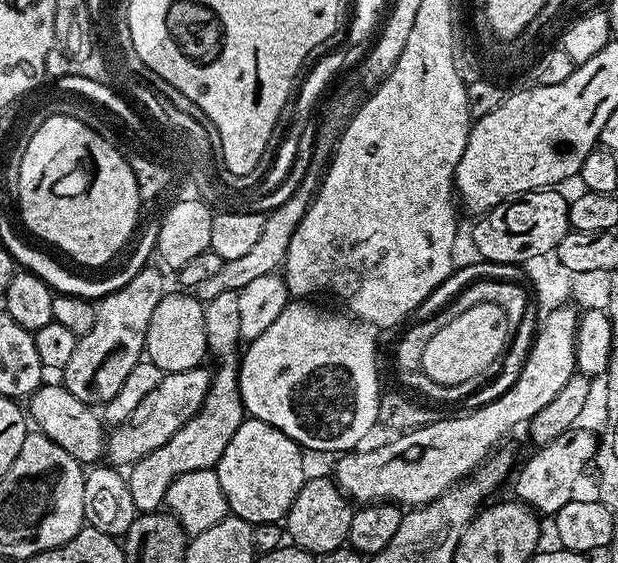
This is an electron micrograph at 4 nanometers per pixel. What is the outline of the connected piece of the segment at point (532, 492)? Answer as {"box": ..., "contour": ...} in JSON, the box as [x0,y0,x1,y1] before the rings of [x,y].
{"box":[515,426,597,518],"contour":[[[576,426],[571,431],[553,438],[553,442],[544,444],[523,464],[523,469],[516,471],[515,492],[519,503],[548,518],[554,517],[566,503],[576,499],[575,483],[583,476],[583,471],[594,461],[597,451],[597,436],[584,426]]]}

